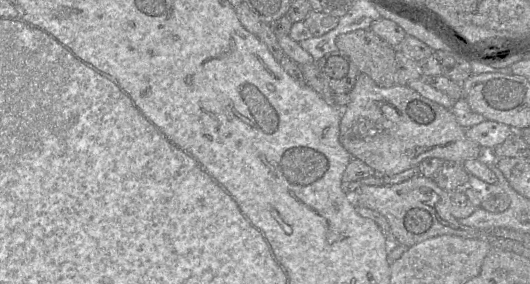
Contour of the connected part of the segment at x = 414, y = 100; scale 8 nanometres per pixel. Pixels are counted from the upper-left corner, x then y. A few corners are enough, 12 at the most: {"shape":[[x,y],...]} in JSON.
{"shape":[[359,73],[351,159],[382,176],[483,157],[451,109]]}

